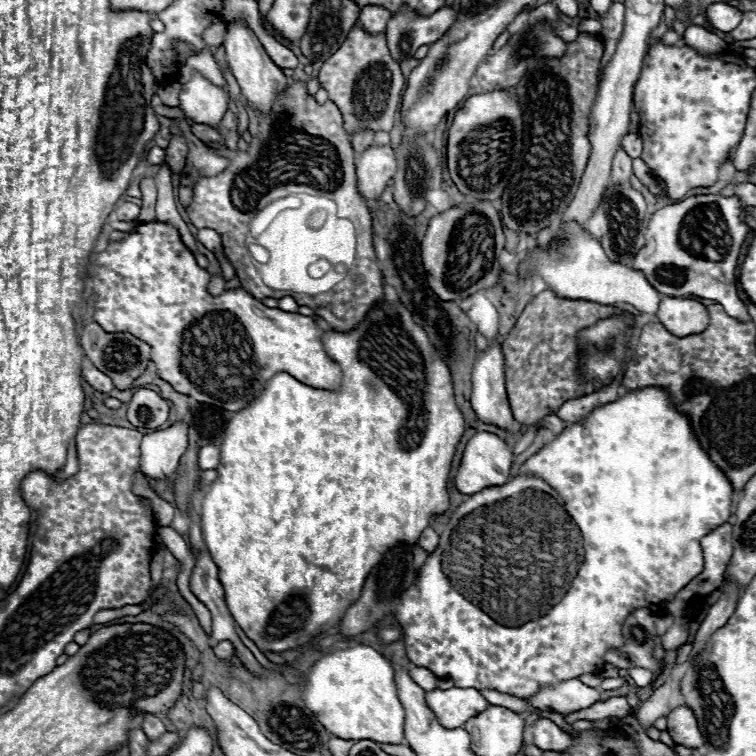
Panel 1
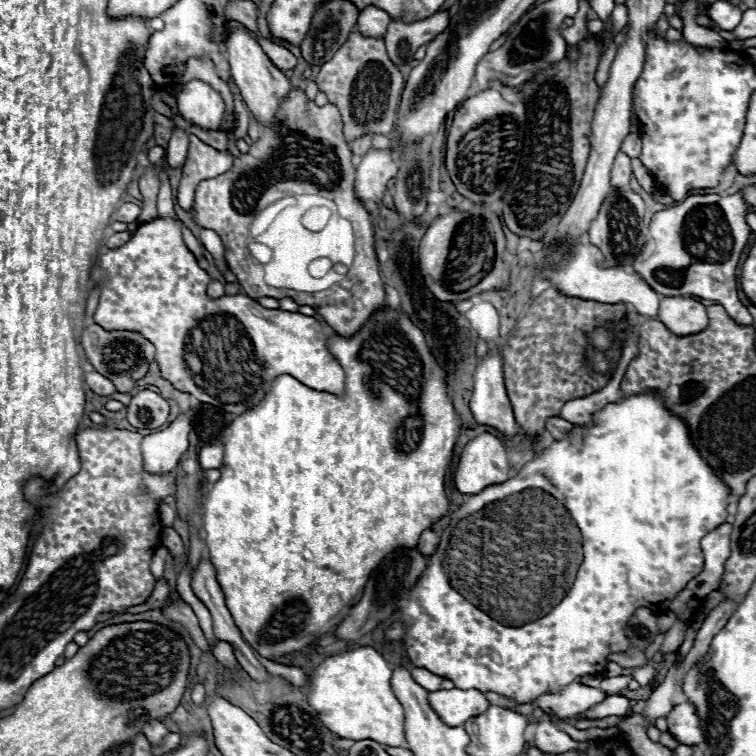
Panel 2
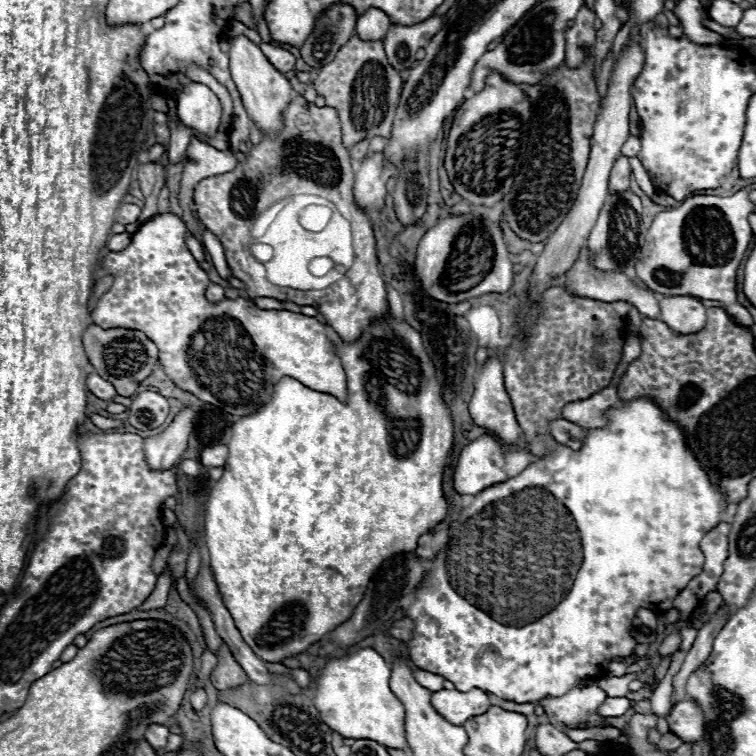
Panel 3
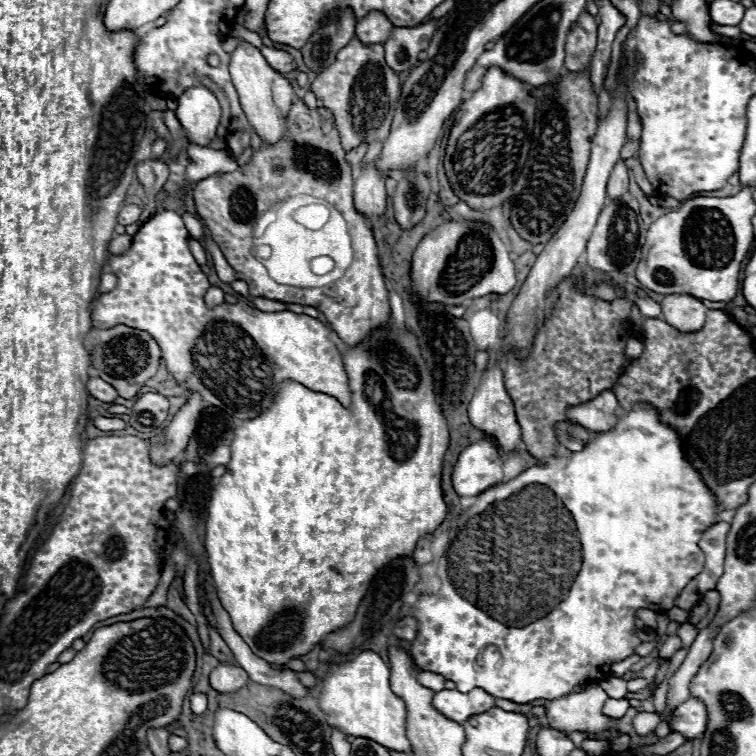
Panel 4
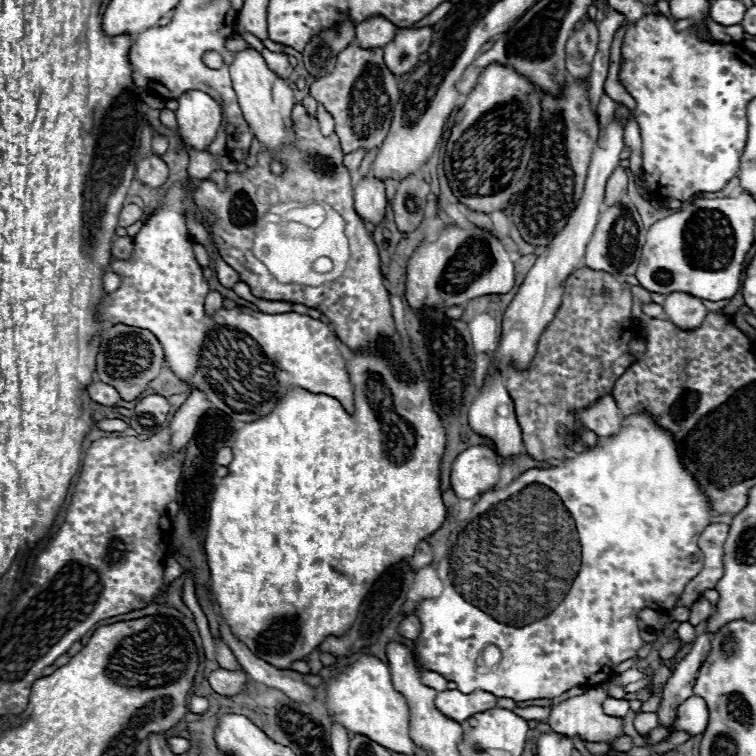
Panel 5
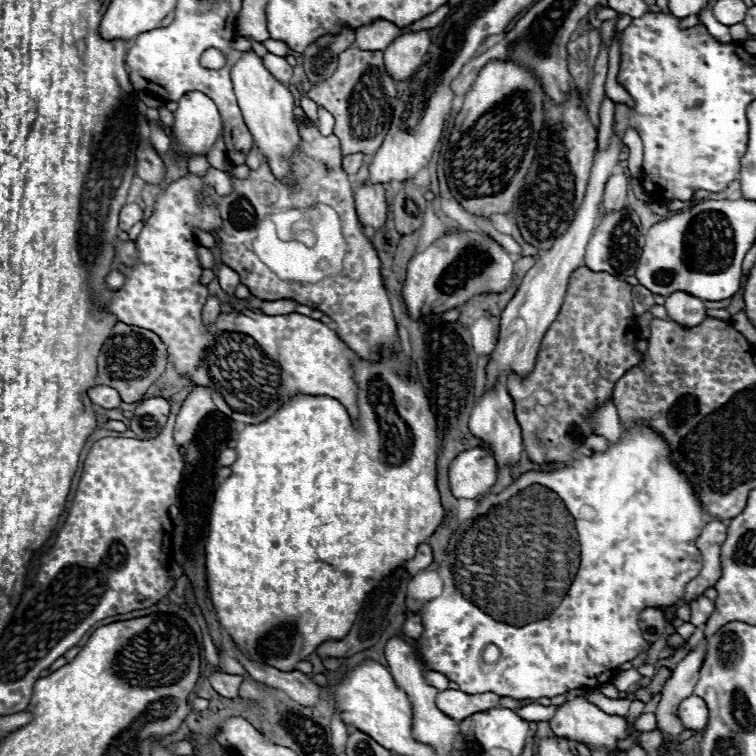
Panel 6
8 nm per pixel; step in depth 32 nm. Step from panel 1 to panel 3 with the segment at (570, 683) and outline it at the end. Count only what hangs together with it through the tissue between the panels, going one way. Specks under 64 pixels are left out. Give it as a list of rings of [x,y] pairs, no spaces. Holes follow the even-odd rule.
[[[598,686],[572,688],[564,696],[558,698],[542,698],[540,704],[546,710],[548,722],[552,726],[568,726],[580,728],[604,728],[604,716],[598,714],[598,708],[606,700],[606,692]]]

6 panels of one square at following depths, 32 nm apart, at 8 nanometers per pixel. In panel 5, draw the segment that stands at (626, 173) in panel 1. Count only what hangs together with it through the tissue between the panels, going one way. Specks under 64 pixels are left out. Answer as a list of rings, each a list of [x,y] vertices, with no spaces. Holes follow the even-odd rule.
[[[620,166],[614,170],[614,174],[608,178],[608,184],[606,184],[606,196],[604,196],[604,204],[610,208],[610,206],[616,206],[616,204],[622,204],[622,198],[626,194],[626,186],[628,186],[628,176],[626,176],[626,170]]]

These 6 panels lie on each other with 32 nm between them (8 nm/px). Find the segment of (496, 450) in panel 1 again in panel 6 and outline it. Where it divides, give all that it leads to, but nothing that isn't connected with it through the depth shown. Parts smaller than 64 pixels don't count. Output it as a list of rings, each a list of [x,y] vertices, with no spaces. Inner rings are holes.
[[[484,448],[464,450],[448,466],[450,490],[456,498],[478,498],[490,490],[496,478],[496,460]]]

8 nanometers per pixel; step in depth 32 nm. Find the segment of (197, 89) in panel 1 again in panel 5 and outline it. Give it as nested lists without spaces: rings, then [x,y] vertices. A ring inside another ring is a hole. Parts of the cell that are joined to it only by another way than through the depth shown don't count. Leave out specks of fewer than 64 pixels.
[[[188,90],[178,98],[178,136],[186,150],[208,150],[220,128],[220,106],[200,90]]]

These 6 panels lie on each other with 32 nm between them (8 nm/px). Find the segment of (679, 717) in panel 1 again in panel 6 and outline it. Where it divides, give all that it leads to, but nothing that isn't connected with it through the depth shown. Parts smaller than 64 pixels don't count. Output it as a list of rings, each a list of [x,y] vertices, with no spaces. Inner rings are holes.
[[[688,696],[680,702],[678,716],[688,730],[702,730],[708,722],[708,708],[700,696]]]

